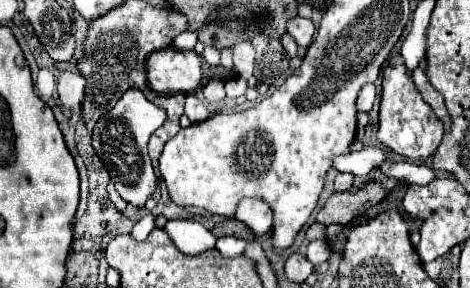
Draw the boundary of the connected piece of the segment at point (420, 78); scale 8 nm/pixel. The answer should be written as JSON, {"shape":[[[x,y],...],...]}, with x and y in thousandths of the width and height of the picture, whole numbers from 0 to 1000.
{"shape":[[[891,233],[879,243],[877,260],[881,288],[900,344],[917,368],[921,385],[926,385],[934,417],[943,427],[945,455],[949,455],[960,441],[960,410],[949,382],[940,330],[919,302],[906,257]]]}

